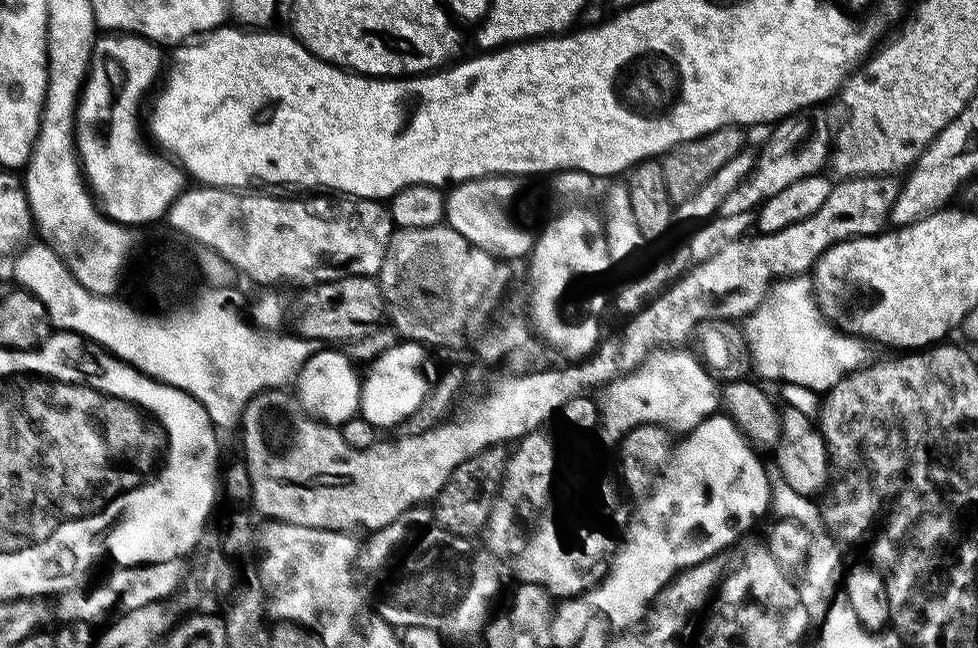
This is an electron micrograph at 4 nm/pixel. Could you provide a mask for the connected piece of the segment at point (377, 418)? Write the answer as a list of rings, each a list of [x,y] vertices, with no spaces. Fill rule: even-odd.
[[[396,342],[371,361],[368,376],[363,377],[360,386],[359,415],[366,418],[377,430],[399,426],[404,419],[429,395],[430,380],[420,373],[420,363],[424,360],[425,350],[419,343]]]

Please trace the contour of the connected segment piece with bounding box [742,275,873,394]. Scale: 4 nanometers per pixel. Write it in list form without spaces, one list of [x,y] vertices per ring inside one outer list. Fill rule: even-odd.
[[[807,275],[775,281],[762,303],[743,321],[742,327],[754,372],[768,380],[785,380],[788,384],[809,388],[817,394],[827,392],[843,376],[857,372],[873,359],[873,349],[865,341],[841,332],[825,320]]]

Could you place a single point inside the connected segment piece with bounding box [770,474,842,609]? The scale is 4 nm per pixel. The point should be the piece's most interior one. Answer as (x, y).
(820, 577)

